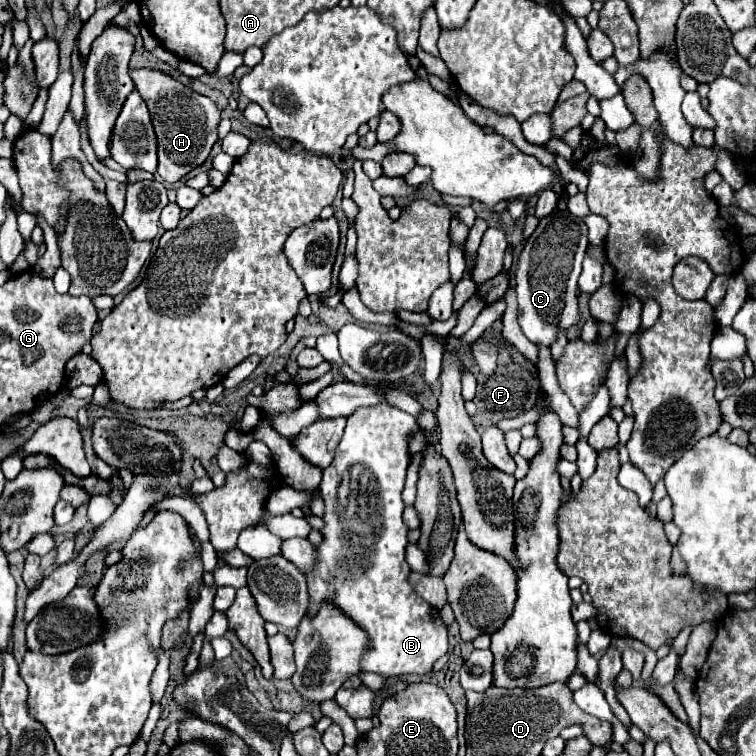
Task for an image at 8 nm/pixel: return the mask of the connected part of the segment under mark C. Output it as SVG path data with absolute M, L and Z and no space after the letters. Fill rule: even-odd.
M555 209L551 215L543 217L533 235L525 241L517 259L515 289L519 301L519 325L529 341L551 345L561 327L569 329L577 323L575 293L587 243L587 225L567 209Z

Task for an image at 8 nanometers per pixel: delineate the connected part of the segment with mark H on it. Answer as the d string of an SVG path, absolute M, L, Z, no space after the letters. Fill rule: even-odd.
M137 69L129 73L135 89L143 97L143 101L149 107L155 135L157 135L157 173L167 183L177 183L181 177L185 177L189 171L205 163L209 157L211 147L219 139L217 127L221 123L221 111L217 105L199 93L195 93L191 87L175 81L167 73L155 71L155 69Z

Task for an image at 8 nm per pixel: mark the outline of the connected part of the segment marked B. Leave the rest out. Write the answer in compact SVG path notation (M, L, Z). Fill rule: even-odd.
M387 403L375 407L359 407L355 415L347 417L347 427L343 439L337 447L333 463L323 471L321 497L325 501L325 527L323 545L319 547L319 563L311 575L307 575L309 585L309 613L315 613L323 599L333 599L337 607L359 623L371 637L371 651L361 659L361 671L379 673L383 677L403 675L403 673L429 673L437 659L447 653L447 631L433 625L431 607L427 601L415 595L413 587L407 583L407 573L411 571L405 561L407 545L407 525L401 519L403 513L403 483L405 471L409 467L409 443L421 431L415 417L399 411Z

